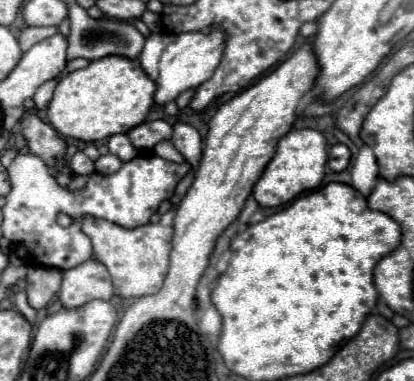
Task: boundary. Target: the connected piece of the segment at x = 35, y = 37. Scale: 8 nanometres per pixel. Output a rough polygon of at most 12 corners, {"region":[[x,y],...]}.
{"region":[[26,27],[18,39],[20,49],[44,41],[56,27]]}

